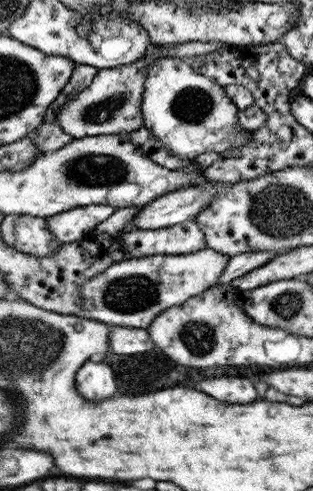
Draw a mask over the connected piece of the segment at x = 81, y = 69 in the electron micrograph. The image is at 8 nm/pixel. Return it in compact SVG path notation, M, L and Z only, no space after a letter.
M77 65L73 70L70 81L65 85L65 88L62 89L61 94L47 107L42 123L45 124L45 122L56 121L57 108L61 108L63 102L67 102L67 100L77 96L79 92L87 88L99 71L99 68L91 67L91 65Z

